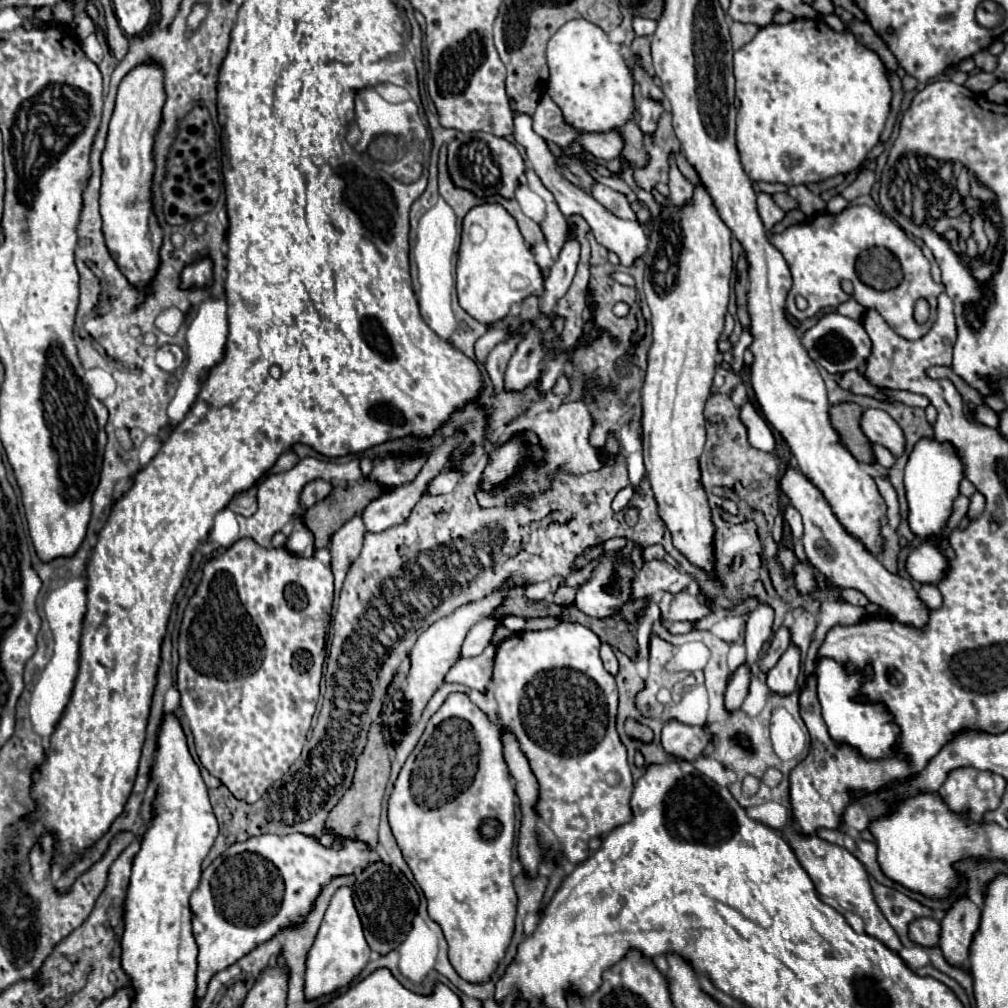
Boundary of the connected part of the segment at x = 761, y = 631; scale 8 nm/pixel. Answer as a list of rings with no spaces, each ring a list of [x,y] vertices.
[[[757,606],[747,616],[747,630],[745,630],[747,658],[745,658],[745,664],[757,662],[757,654],[763,648],[763,642],[771,636],[771,624],[773,624],[773,610],[769,606]]]

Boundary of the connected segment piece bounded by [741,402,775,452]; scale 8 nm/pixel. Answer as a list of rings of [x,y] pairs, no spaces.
[[[751,402],[743,404],[741,408],[741,418],[743,424],[749,430],[749,438],[751,438],[751,446],[755,446],[757,450],[767,450],[771,452],[775,448],[775,438],[771,434],[771,428],[767,426],[767,422],[757,414],[755,406]]]

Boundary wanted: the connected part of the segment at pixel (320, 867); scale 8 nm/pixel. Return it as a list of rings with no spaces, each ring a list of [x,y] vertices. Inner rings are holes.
[[[301,832],[287,834],[287,836],[277,836],[277,834],[263,834],[259,838],[249,838],[247,842],[237,842],[229,846],[219,858],[215,858],[201,876],[199,888],[191,894],[191,910],[193,910],[193,934],[199,946],[199,956],[197,956],[197,998],[201,1000],[207,992],[207,984],[213,974],[229,968],[235,964],[239,958],[255,950],[259,944],[271,940],[277,936],[281,930],[291,928],[291,926],[301,926],[307,916],[313,912],[315,900],[321,894],[321,890],[337,876],[351,876],[353,872],[365,870],[367,866],[379,862],[381,856],[377,854],[375,848],[371,848],[365,842],[359,840],[335,840],[329,846],[323,846],[319,838],[315,836],[305,836]],[[273,866],[283,872],[283,882],[285,882],[285,896],[273,894]],[[249,888],[251,894],[255,892],[257,900],[249,900]]]

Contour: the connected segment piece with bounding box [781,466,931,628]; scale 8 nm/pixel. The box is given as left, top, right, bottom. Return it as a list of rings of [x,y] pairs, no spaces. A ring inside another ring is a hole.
[[[795,466],[787,468],[781,480],[781,488],[789,496],[791,504],[803,516],[805,554],[819,572],[829,576],[841,588],[853,588],[863,592],[873,604],[885,608],[897,622],[911,628],[927,626],[931,610],[919,598],[917,590],[913,588],[913,582],[909,578],[891,574],[873,554],[867,554],[867,550],[863,550],[863,546],[859,546],[855,538],[847,538],[847,534],[843,534],[843,526],[839,526],[839,520],[835,518],[831,506],[827,506],[827,500],[823,498],[823,494],[819,494],[819,490],[803,474],[799,474]]]

